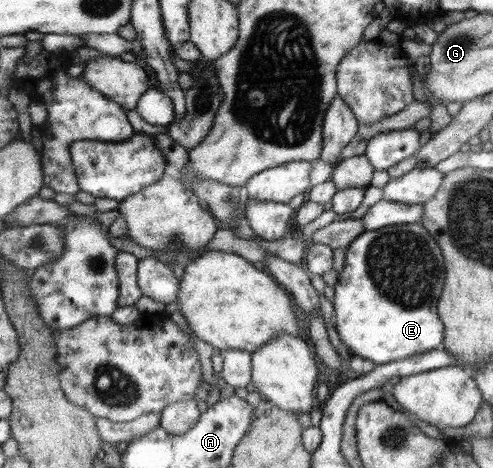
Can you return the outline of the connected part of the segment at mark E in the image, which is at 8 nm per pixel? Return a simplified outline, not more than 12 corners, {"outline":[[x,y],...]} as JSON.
{"outline":[[420,223],[365,231],[334,285],[353,356],[441,347],[445,265]]}

